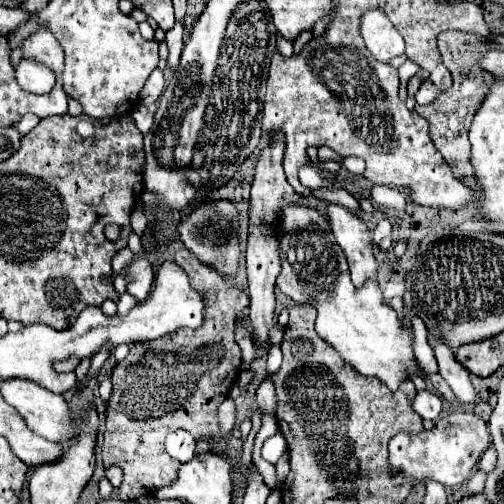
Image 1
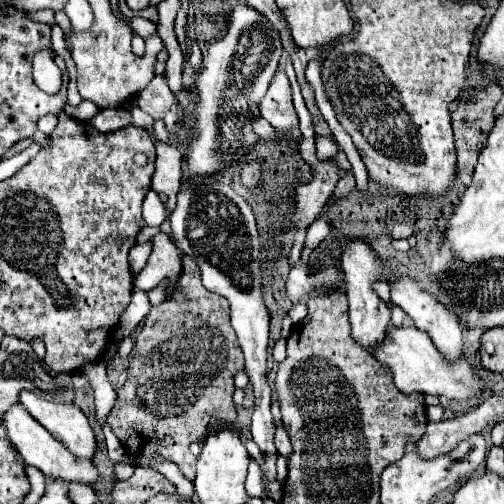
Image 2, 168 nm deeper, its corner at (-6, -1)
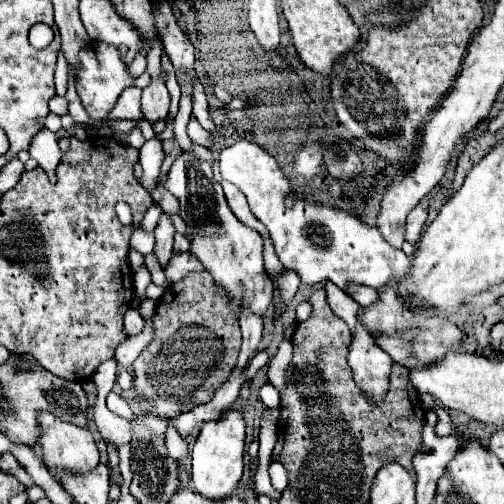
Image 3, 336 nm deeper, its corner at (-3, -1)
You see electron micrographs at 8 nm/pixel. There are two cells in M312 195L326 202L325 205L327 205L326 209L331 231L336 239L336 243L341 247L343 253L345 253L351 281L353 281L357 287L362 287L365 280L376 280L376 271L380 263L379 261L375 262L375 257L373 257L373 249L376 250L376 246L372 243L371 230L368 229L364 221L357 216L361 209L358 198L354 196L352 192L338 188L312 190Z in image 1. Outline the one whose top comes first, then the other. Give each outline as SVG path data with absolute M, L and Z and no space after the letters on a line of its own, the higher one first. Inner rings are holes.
M322 188L312 190L312 195L324 200L325 202L338 202L339 205L343 205L343 207L349 209L349 211L356 215L361 209L358 198L354 196L352 192L348 192L344 189Z
M326 202L327 215L336 243L348 261L351 281L362 287L365 280L376 280L379 261L375 262L371 230L359 216L338 202Z

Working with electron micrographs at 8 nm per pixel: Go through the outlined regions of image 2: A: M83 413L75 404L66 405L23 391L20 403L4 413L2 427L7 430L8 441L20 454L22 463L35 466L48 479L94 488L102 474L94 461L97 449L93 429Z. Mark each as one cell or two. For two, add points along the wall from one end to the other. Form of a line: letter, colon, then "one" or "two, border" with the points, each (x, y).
A: two, border (20, 402), (55, 439), (74, 455), (93, 459)

